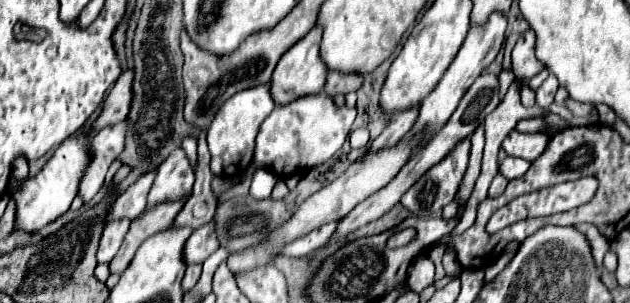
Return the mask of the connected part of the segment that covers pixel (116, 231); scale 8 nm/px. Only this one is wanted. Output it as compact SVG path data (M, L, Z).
M122 218L113 220L105 227L101 242L99 242L99 252L97 252L97 262L99 264L105 264L105 262L113 260L113 256L117 254L130 224L131 220Z

